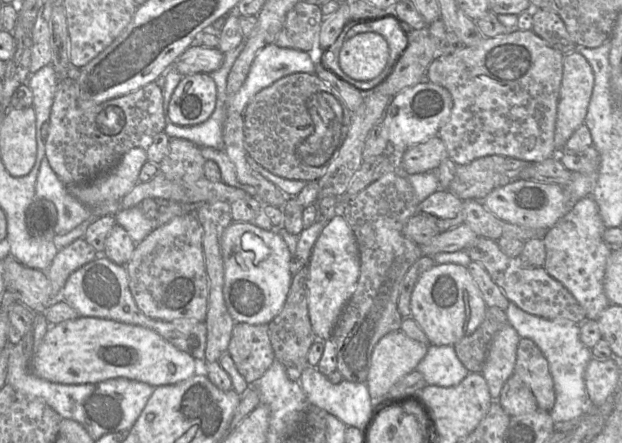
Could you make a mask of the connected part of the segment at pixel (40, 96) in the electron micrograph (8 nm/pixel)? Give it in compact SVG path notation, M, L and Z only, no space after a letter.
M48 64L27 78L27 85L33 94L32 107L36 117L36 139L38 136L37 129L41 129L42 124L49 121L54 95L60 78L57 76L52 65Z

